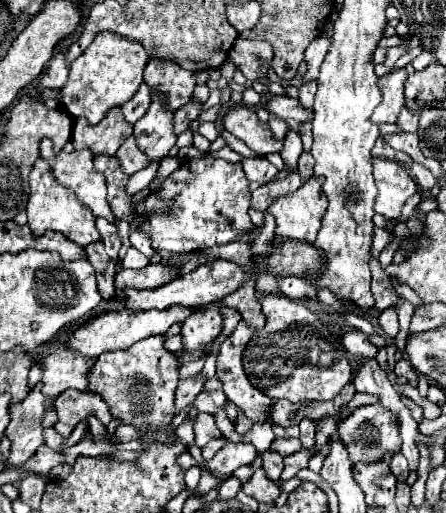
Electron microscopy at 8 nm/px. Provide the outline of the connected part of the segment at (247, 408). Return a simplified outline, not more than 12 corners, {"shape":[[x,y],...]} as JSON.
{"shape":[[241,320],[221,344],[217,378],[247,418],[269,420],[273,400],[253,388],[241,354],[253,330]]}

